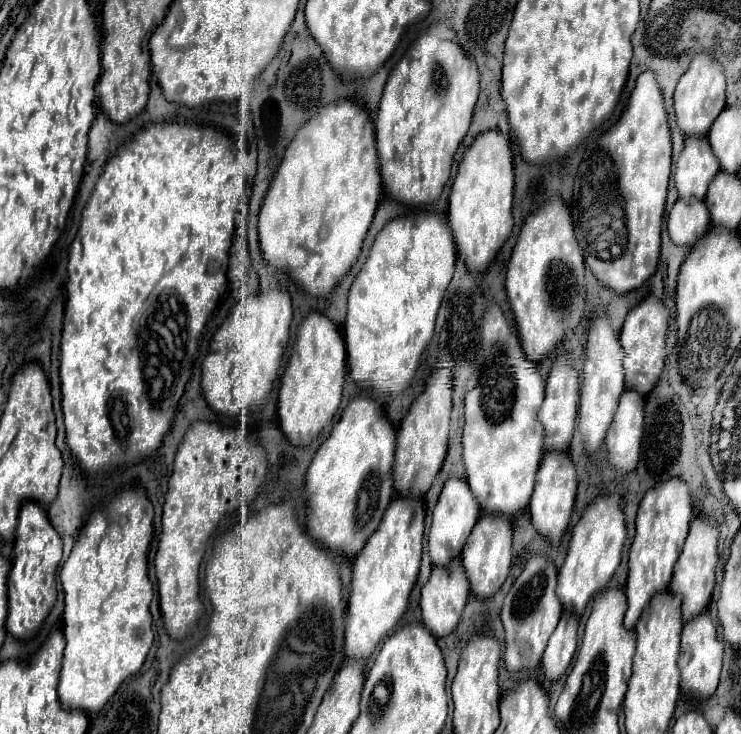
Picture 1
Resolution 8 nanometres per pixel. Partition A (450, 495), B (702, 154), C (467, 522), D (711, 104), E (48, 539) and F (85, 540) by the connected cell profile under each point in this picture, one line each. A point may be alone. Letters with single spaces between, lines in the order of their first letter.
A C
B
D
E
F

